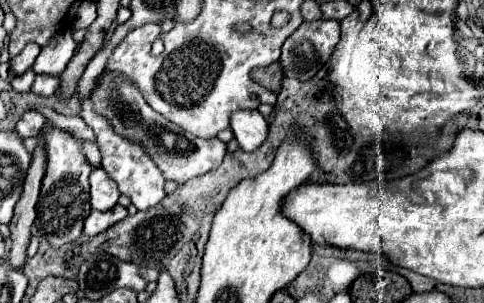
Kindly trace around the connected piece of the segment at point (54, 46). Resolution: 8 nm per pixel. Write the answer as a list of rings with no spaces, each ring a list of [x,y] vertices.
[[[62,31],[56,37],[52,37],[46,47],[42,47],[32,69],[36,73],[60,75],[68,65],[68,61],[74,57],[74,53],[76,53],[76,41],[72,39],[72,31]]]

